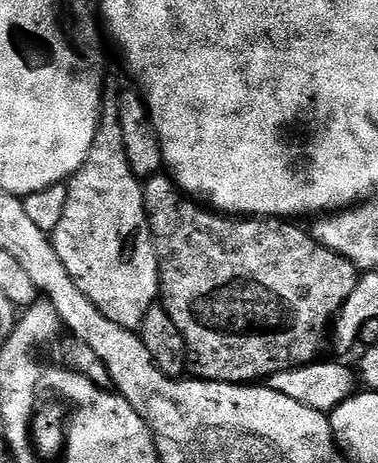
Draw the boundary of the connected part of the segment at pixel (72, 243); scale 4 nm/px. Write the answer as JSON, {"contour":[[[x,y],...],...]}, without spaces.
{"contour":[[[107,85],[102,91],[102,115],[96,128],[96,140],[84,160],[84,164],[70,177],[64,186],[62,207],[64,216],[52,232],[56,256],[68,268],[68,276],[76,280],[76,288],[100,308],[108,320],[124,328],[137,331],[150,307],[159,301],[158,257],[154,251],[154,241],[150,235],[148,216],[144,212],[142,182],[134,177],[124,152],[124,132],[120,132],[119,87]]]}

